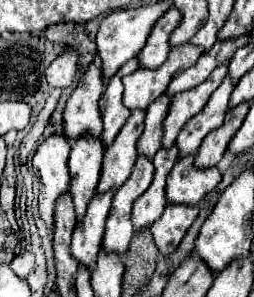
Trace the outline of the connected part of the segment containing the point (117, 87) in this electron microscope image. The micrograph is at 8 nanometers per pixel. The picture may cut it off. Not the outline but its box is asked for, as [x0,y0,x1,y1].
[100,59,138,147]

